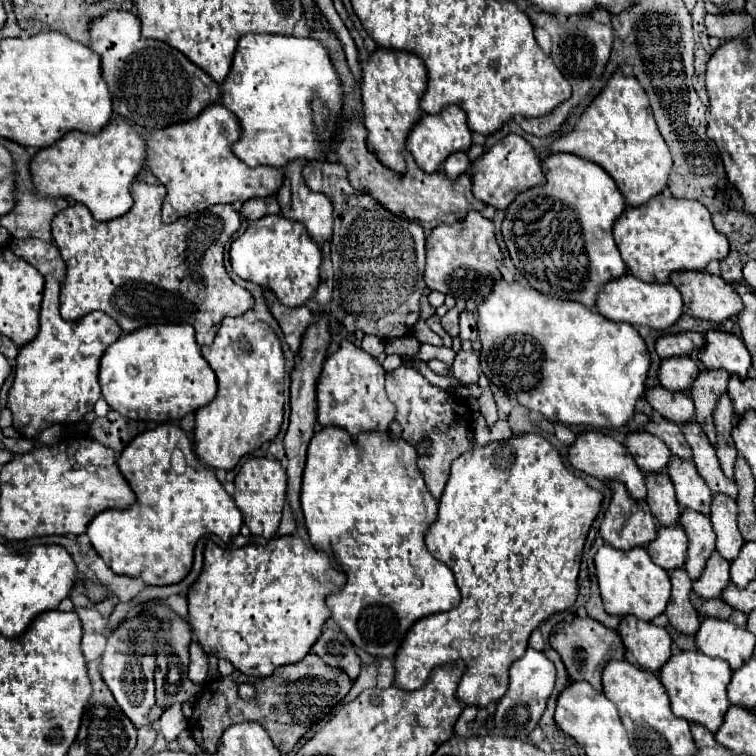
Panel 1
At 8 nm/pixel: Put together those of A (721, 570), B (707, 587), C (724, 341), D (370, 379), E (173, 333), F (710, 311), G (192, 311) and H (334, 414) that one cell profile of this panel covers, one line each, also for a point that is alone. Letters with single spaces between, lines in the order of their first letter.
A B
C
D H
E
F
G

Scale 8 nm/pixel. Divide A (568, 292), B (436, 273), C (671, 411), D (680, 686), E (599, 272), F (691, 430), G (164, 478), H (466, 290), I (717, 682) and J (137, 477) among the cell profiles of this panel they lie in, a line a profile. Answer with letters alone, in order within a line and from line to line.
A E
B H
C
D I
F
G J

